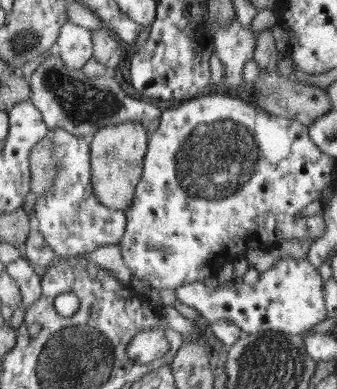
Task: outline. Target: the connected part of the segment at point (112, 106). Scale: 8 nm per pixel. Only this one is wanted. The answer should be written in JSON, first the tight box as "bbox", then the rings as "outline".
{"bbox":[29,49,162,136],"outline":[[[55,49],[31,74],[32,95],[29,100],[41,112],[41,118],[49,132],[55,128],[63,128],[65,132],[71,132],[75,136],[94,135],[95,132],[111,124],[121,124],[131,120],[149,125],[162,116],[161,110],[148,99],[127,98],[125,92],[119,90],[117,82],[113,82],[111,94],[95,94],[95,88],[91,88],[93,84],[89,78],[71,78],[69,76],[71,72],[75,72],[75,69],[68,66]]]}

